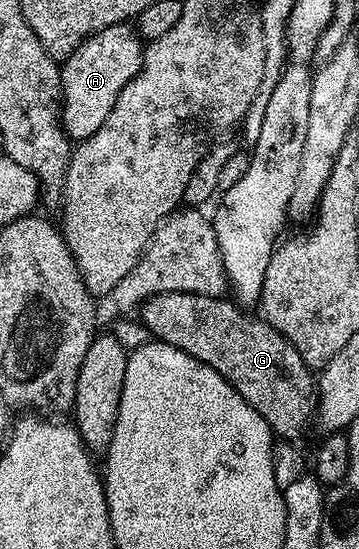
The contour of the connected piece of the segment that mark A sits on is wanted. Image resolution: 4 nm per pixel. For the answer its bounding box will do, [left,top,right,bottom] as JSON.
[61,22,143,140]

